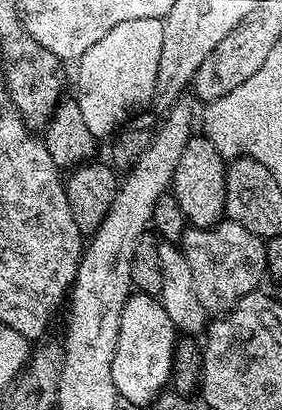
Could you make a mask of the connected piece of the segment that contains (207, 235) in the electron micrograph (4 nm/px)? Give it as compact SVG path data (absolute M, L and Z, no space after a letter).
M223 219L212 228L187 227L181 247L192 268L192 282L196 282L196 298L210 314L225 314L240 298L249 292L259 291L266 270L266 240L244 230L235 220Z

